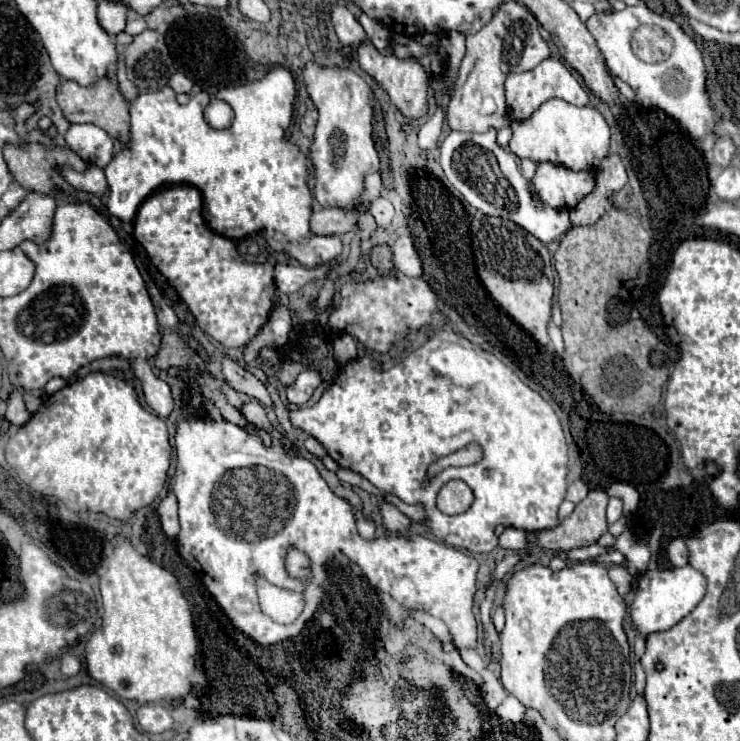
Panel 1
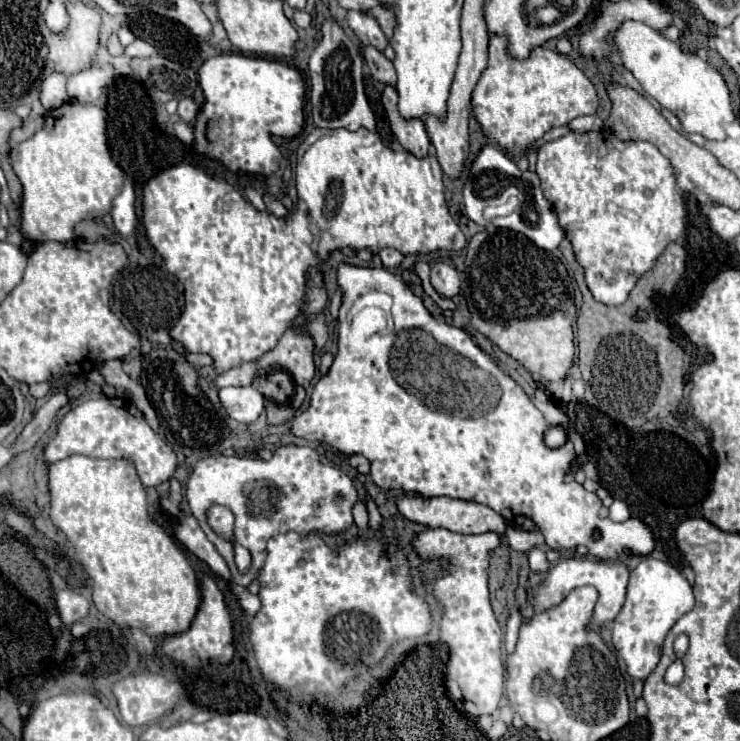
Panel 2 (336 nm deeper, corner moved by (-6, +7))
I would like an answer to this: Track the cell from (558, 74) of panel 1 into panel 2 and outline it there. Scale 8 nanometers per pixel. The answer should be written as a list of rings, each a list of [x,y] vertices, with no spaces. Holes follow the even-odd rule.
[[[504,33],[488,35],[488,65],[472,91],[472,115],[482,133],[508,155],[524,155],[546,131],[568,125],[580,115],[592,115],[596,107],[594,85],[562,53],[534,47],[526,59],[516,59],[508,51]]]

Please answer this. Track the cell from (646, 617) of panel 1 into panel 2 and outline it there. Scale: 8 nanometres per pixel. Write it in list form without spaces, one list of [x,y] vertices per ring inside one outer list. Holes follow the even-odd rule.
[[[646,557],[630,575],[626,603],[612,623],[612,644],[617,657],[626,663],[626,671],[634,681],[646,681],[656,669],[662,643],[672,625],[694,607],[692,587],[686,577],[670,563]]]

